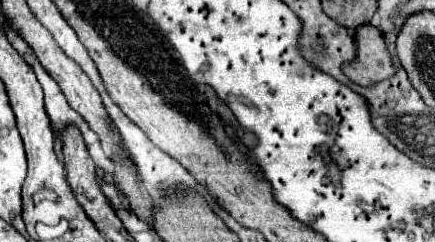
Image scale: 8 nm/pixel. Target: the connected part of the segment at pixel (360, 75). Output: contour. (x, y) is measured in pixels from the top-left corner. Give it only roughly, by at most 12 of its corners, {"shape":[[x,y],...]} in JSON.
{"shape":[[356,30],[356,60],[344,74],[360,84],[386,80],[394,66],[382,34]]}

